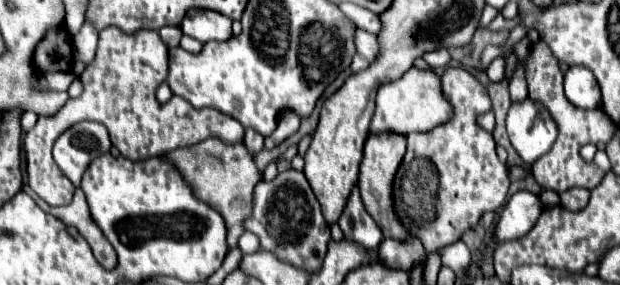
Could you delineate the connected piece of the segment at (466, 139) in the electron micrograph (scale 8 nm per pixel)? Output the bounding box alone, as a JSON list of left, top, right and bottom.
[403,66,508,253]

